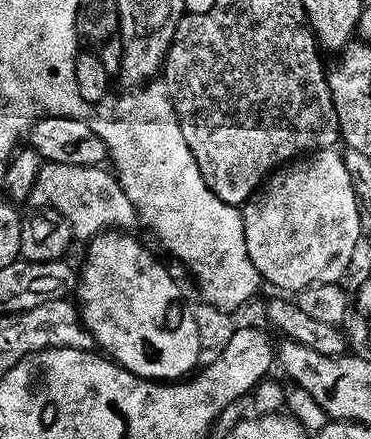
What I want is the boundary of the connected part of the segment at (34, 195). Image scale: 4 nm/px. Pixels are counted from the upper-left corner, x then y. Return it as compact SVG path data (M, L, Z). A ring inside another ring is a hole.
M44 163L31 190L30 207L61 214L69 222L76 241L90 242L105 232L131 230L140 223L138 213L118 180L106 167L61 166Z

